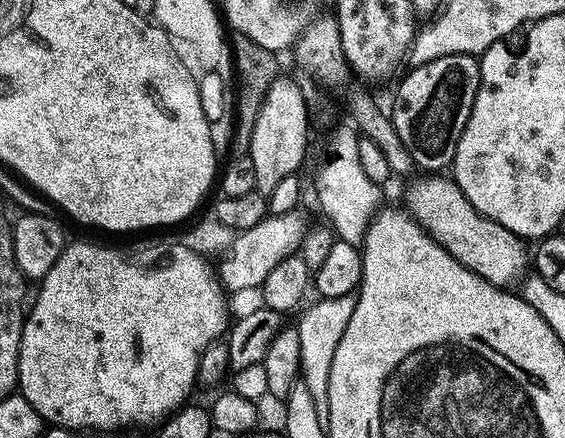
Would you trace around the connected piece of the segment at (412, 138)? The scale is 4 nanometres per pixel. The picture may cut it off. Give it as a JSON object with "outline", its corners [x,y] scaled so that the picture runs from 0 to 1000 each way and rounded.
{"outline":[[[784,128],[729,155],[724,174],[701,201],[690,272],[712,333],[738,386],[759,384],[772,397],[798,377],[811,315],[835,258],[850,194],[850,142],[842,128]]]}

